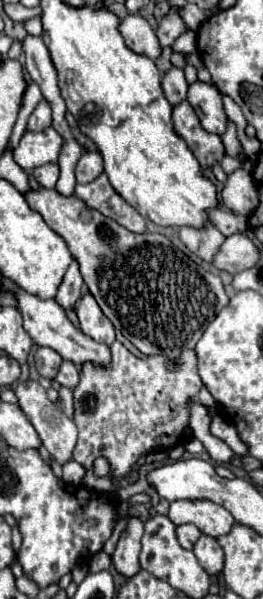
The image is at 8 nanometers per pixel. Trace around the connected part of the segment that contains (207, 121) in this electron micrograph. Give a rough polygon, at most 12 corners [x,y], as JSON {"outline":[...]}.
{"outline":[[209,83],[189,85],[187,101],[201,127],[223,135],[223,95]]}

